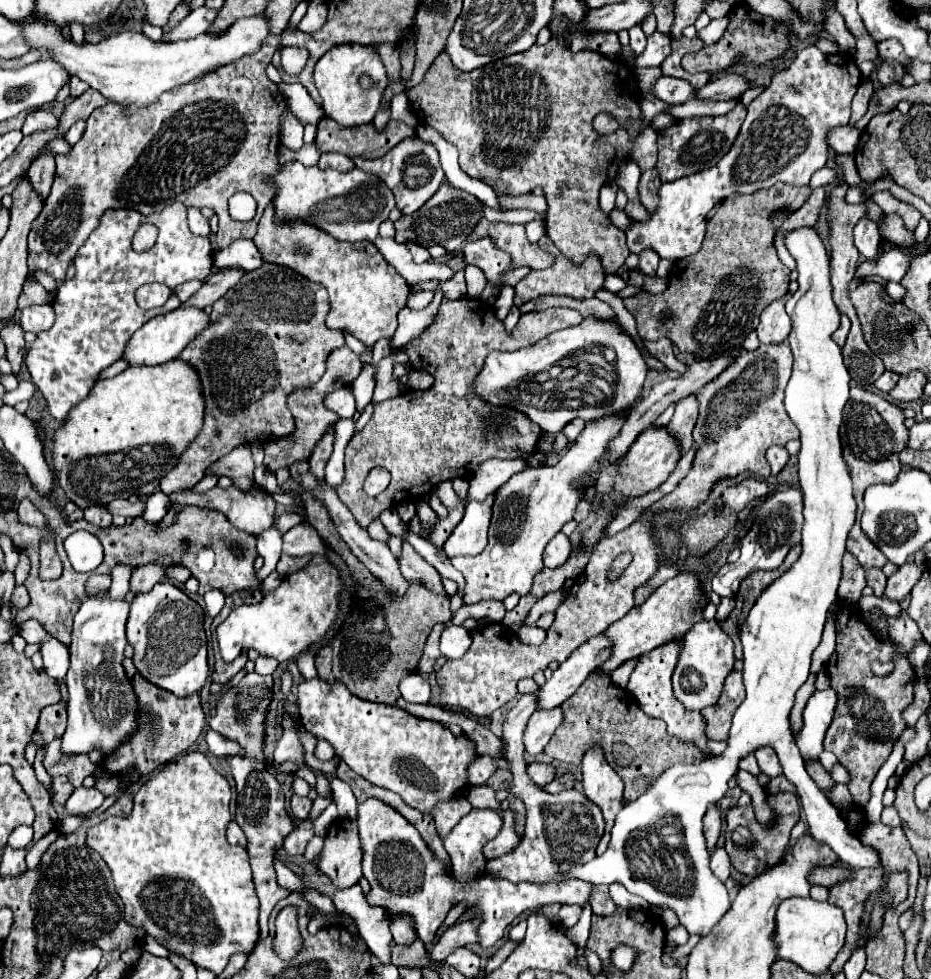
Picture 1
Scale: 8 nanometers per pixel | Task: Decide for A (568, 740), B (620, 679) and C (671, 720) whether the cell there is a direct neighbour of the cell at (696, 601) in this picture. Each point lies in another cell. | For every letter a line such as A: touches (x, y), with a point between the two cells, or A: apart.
A: touches (602, 673)
B: touches (621, 665)
C: touches (656, 647)

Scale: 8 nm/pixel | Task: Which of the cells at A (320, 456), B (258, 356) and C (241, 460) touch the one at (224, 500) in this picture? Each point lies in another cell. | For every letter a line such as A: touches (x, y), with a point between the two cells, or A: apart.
A: apart
B: touches (180, 490)
C: touches (241, 489)

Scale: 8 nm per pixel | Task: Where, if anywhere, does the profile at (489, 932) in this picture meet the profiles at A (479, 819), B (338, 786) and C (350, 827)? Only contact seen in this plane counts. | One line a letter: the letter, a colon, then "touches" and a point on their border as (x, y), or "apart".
A: touches (462, 880)
B: touches (356, 810)
C: touches (360, 846)

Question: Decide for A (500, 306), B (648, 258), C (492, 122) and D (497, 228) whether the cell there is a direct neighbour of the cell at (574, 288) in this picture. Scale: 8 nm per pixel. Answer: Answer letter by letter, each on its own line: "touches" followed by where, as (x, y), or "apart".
A: touches (513, 295)
B: apart
C: touches (574, 261)
D: touches (549, 253)

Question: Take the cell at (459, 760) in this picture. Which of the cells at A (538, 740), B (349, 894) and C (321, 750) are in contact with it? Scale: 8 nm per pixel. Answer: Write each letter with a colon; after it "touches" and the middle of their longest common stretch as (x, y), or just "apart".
A: apart
B: apart
C: touches (329, 743)

